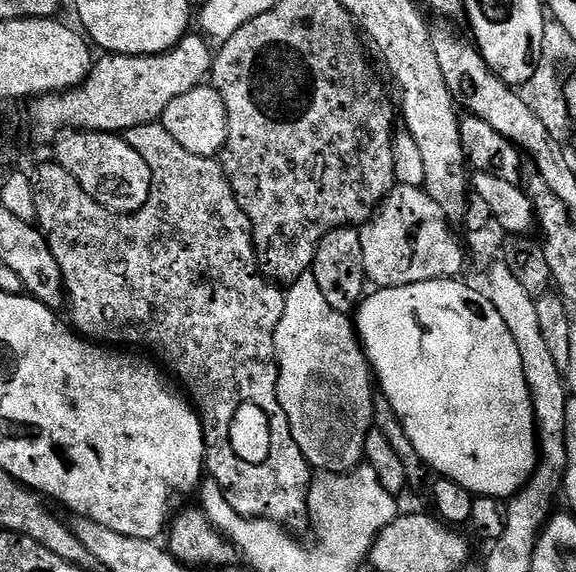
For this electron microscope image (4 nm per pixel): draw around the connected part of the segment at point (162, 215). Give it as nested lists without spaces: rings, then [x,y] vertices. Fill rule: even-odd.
[[[160,123],[130,127],[123,130],[122,136],[128,141],[130,147],[142,155],[142,159],[149,164],[152,172],[152,190],[149,193],[148,202],[136,213],[112,213],[106,207],[100,206],[78,185],[73,175],[68,174],[57,163],[40,165],[30,173],[36,221],[40,232],[48,240],[48,247],[60,268],[60,275],[64,280],[66,309],[72,312],[73,322],[71,321],[71,324],[77,333],[96,343],[107,343],[112,347],[141,345],[142,348],[149,349],[149,351],[144,351],[151,354],[173,378],[176,376],[184,384],[183,392],[187,394],[196,412],[200,414],[200,422],[203,424],[205,470],[207,476],[212,477],[218,483],[220,493],[230,507],[244,517],[262,517],[285,527],[293,527],[292,525],[298,524],[300,520],[302,522],[305,520],[306,494],[308,486],[312,484],[314,473],[308,460],[299,450],[298,443],[294,442],[289,429],[289,420],[286,419],[286,413],[282,411],[276,394],[278,369],[274,335],[284,310],[284,293],[281,286],[269,281],[260,272],[260,266],[256,263],[256,248],[252,245],[248,220],[242,207],[238,207],[228,177],[224,174],[223,164],[216,157],[190,155],[190,151],[186,151],[186,147],[182,147],[182,143],[178,143],[178,139],[174,139],[174,135],[170,135],[170,131],[166,131]],[[263,443],[264,449],[260,455],[248,455],[248,447],[260,447]]]

